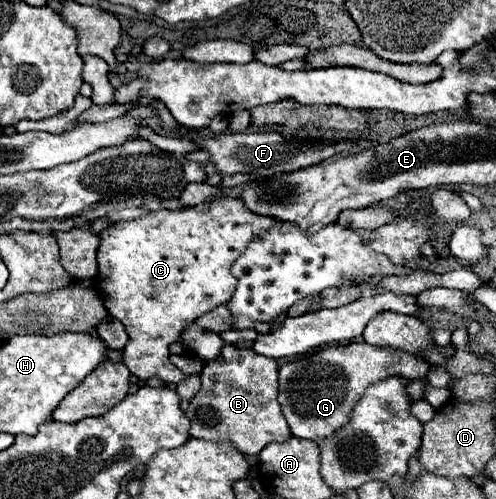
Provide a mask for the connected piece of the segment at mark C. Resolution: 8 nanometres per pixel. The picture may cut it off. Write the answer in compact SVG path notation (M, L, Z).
M219 197L215 201L207 201L197 207L177 211L161 209L143 213L137 219L113 223L111 227L99 233L101 239L97 249L99 271L91 279L93 289L99 291L109 315L113 315L125 325L129 341L123 349L123 363L137 379L149 381L151 377L157 377L165 385L179 383L185 379L185 375L169 359L169 345L179 341L181 333L197 317L229 301L237 285L237 279L231 275L231 265L245 251L245 245L249 245L253 237L269 229L269 225L273 223L275 223L273 217L263 217L245 209L241 199Z

